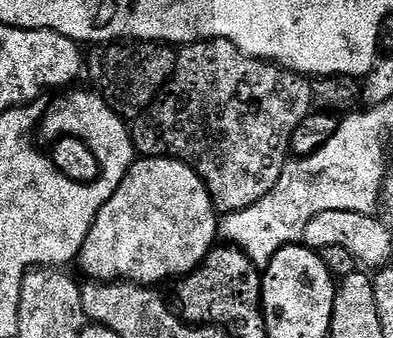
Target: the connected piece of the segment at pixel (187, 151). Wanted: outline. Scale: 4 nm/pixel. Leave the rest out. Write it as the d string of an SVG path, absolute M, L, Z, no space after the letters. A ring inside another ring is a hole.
M205 39L199 43L190 43L177 54L176 71L168 82L168 86L161 91L155 103L135 120L136 127L134 125L131 128L133 145L141 156L149 159L178 159L187 167L194 168L200 180L203 181L204 188L208 190L208 196L212 199L212 205L217 212L229 215L235 211L250 209L250 205L262 201L262 197L266 197L266 193L270 193L270 189L278 185L278 177L282 177L282 169L290 159L289 147L294 129L307 115L313 114L312 86L313 84L305 76L298 75L294 71L277 67L275 63L270 63L267 59L251 59L250 56L243 55L233 43L225 39Z

